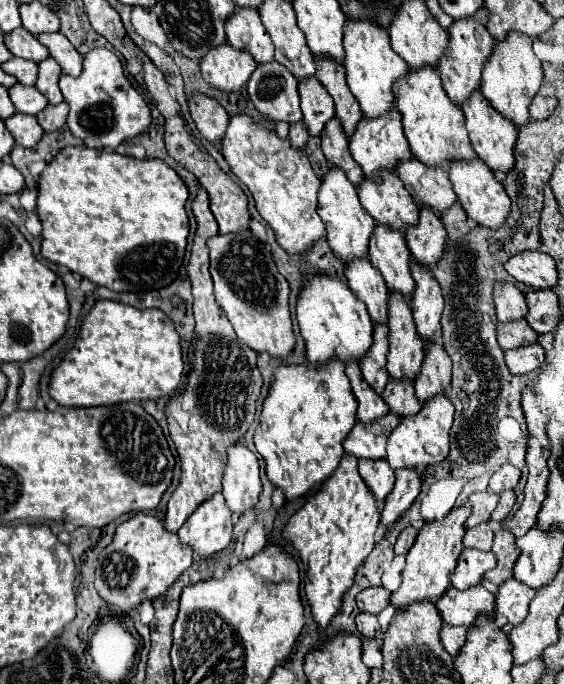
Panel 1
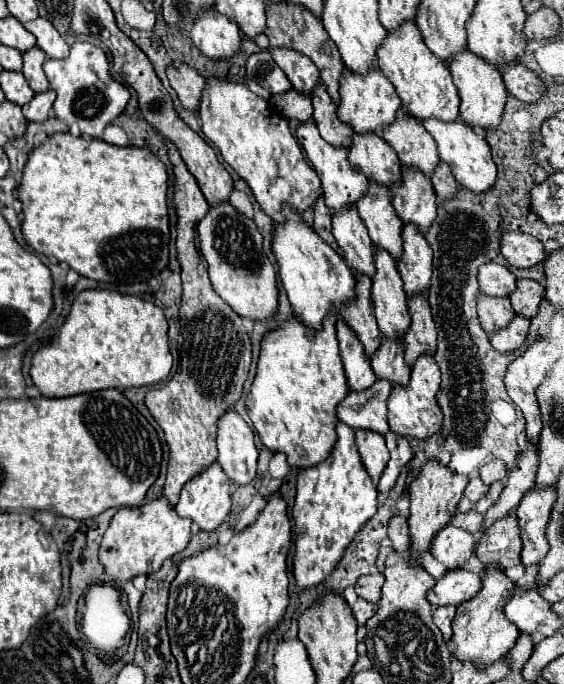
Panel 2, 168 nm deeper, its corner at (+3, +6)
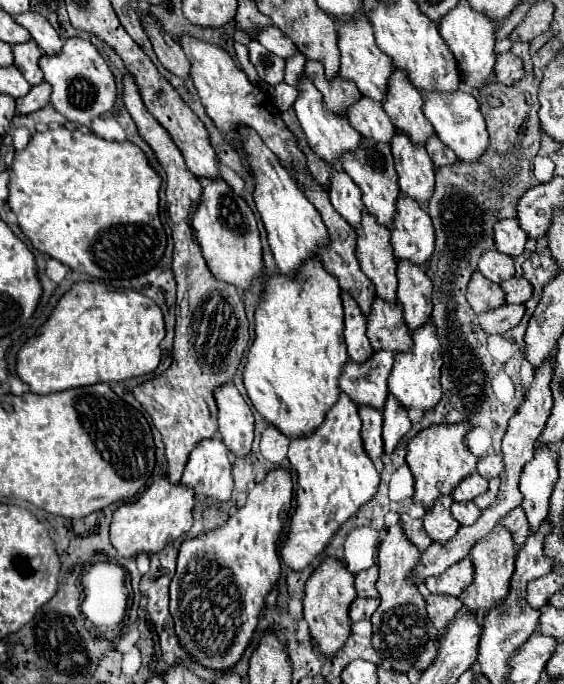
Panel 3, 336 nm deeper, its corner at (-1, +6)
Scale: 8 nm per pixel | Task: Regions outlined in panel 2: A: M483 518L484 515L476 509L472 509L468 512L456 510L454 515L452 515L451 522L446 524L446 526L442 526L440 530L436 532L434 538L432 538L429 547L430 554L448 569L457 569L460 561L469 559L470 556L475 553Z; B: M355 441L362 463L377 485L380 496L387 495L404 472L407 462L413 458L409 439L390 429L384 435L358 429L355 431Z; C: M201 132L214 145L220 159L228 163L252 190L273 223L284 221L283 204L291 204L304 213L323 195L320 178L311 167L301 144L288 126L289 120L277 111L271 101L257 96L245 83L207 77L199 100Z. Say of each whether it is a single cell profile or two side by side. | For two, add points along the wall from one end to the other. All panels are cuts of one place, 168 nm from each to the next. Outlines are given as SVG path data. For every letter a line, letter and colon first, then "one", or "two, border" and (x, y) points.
A: two, border (449, 523), (463, 529), (477, 536)
B: two, border (383, 435), (388, 451), (388, 459), (376, 483)
C: one

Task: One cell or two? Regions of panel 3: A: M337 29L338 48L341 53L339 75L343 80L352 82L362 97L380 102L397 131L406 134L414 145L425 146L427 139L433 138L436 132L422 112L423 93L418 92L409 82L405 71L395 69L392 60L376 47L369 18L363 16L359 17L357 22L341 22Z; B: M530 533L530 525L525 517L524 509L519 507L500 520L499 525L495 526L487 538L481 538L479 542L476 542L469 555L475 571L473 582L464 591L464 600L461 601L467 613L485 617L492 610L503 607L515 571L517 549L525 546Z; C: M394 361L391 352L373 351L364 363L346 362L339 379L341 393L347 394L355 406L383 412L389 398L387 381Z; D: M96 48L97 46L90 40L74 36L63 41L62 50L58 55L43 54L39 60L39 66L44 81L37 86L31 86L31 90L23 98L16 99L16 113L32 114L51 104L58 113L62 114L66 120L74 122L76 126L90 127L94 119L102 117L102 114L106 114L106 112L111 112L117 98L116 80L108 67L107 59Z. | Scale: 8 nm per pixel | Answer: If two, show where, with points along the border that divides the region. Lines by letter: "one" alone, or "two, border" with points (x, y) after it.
A: two, border (395, 69), (387, 82), (387, 95), (381, 103)
B: two, border (499, 525), (511, 535), (517, 548)
C: one
D: two, border (44, 81), (51, 87), (51, 94), (48, 99), (50, 103)

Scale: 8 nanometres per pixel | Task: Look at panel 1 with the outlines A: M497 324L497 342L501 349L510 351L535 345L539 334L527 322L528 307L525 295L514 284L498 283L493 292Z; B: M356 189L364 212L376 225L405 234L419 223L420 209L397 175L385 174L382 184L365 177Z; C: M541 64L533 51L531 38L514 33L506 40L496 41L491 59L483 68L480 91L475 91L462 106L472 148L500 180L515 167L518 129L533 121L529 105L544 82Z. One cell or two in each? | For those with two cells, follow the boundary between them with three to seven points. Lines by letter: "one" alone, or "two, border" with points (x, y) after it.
A: two, border (525, 319), (511, 322), (498, 323)
B: one
C: two, border (480, 90), (480, 93), (487, 102), (518, 128)

